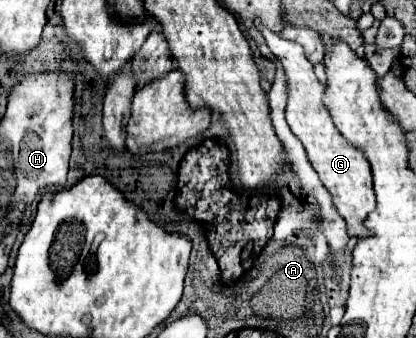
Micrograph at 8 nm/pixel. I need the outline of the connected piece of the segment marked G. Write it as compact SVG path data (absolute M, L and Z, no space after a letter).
M257 21L257 29L265 37L271 53L275 55L275 63L283 67L285 79L287 79L287 109L285 109L285 119L293 131L293 135L303 143L309 163L317 171L319 179L327 187L327 191L333 195L333 203L339 211L339 215L347 221L347 231L353 237L363 237L367 229L363 227L365 217L369 211L375 209L375 193L373 193L373 183L371 183L371 169L363 153L355 149L341 133L335 129L335 123L331 119L329 109L323 103L325 97L325 85L319 83L319 79L313 73L311 61L305 57L303 49L299 43L287 41L279 37L279 33L273 33L269 27L261 25Z

